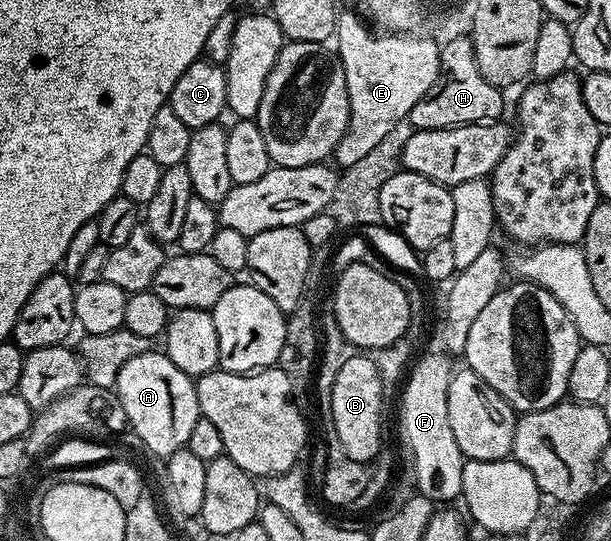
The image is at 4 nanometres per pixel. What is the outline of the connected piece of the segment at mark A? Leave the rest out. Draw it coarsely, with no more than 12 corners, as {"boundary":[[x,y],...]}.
{"boundary":[[165,353],[132,356],[116,393],[165,460],[200,417],[198,387]]}

